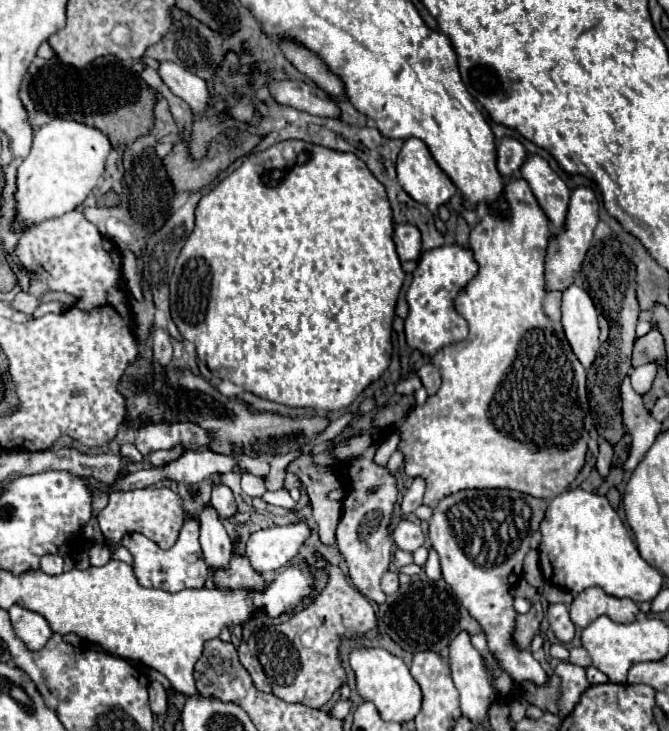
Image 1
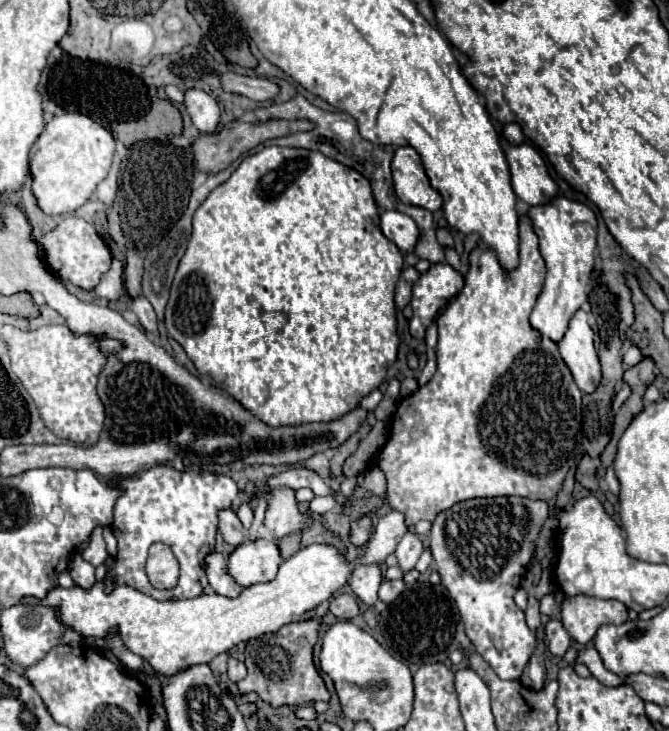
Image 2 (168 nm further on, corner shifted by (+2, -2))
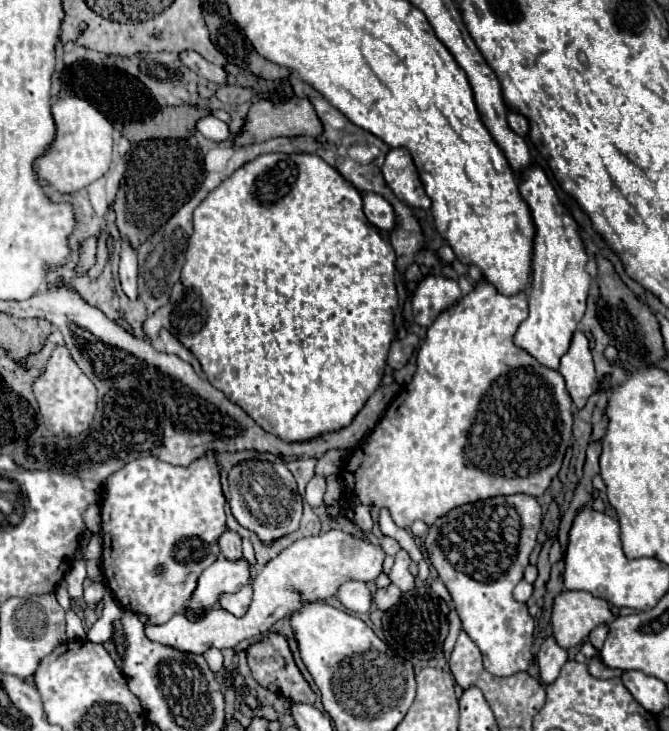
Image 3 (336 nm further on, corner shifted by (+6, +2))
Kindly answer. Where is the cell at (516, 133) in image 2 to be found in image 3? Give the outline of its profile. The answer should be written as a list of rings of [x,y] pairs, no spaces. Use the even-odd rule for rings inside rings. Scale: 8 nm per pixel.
[[[510,110],[508,112],[508,124],[510,124],[510,128],[518,134],[518,136],[526,136],[528,134],[528,120],[522,116],[522,114],[518,114],[518,112],[514,112],[514,110]]]

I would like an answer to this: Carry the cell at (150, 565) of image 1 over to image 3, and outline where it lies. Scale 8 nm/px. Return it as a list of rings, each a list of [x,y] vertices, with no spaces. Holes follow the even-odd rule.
[[[212,452],[196,458],[190,466],[172,466],[154,456],[146,456],[136,458],[114,472],[104,484],[100,512],[104,540],[102,568],[106,584],[120,606],[146,616],[148,624],[164,624],[178,614],[186,606],[186,600],[190,600],[198,576],[220,556],[218,538],[226,530],[224,506],[226,498],[222,494],[220,474]]]

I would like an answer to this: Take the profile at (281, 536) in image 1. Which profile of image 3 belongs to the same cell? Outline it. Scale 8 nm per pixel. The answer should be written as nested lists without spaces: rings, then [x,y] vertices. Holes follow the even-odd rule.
[[[218,558],[198,578],[198,586],[192,592],[190,602],[184,608],[184,614],[188,616],[188,620],[200,620],[210,608],[218,604],[222,594],[234,594],[248,582],[250,582],[250,572],[246,560],[230,564],[230,560]]]

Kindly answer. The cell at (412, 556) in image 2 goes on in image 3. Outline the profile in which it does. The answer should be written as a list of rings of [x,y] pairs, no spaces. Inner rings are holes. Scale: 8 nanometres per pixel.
[[[400,550],[396,554],[396,562],[388,574],[388,578],[392,580],[392,584],[396,584],[402,592],[410,592],[414,588],[414,576],[408,572],[410,566],[410,556],[406,554],[406,550]]]

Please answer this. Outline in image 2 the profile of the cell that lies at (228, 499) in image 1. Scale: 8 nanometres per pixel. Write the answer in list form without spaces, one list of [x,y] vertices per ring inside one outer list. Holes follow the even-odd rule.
[[[224,508],[224,510],[218,512],[218,518],[220,518],[218,528],[220,528],[220,532],[222,532],[222,536],[224,536],[224,540],[228,544],[238,546],[238,544],[242,544],[246,540],[246,532],[244,532],[242,522],[238,520],[238,516],[236,516],[234,510]]]

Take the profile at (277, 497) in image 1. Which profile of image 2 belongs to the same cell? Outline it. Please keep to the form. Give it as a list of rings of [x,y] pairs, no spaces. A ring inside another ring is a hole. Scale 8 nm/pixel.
[[[315,496],[314,499],[309,503],[309,512],[324,514],[331,510],[331,508],[343,508],[343,506],[335,501],[333,496]]]

